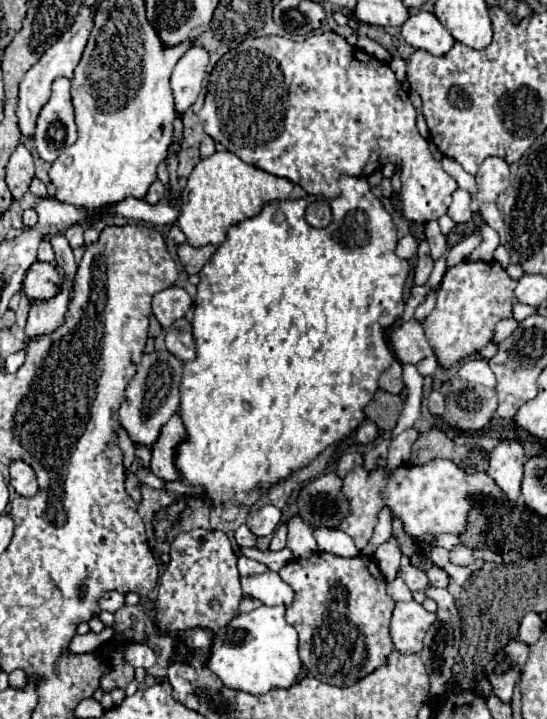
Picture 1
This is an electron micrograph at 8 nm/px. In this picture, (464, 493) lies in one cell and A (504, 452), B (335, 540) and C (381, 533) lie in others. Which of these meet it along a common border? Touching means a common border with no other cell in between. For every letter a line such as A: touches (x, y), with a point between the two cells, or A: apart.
A: touches (495, 484)
B: touches (352, 539)
C: touches (376, 523)

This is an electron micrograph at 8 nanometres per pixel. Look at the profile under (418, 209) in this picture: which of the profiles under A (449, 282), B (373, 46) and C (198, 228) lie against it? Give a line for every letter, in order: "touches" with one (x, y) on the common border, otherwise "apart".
A: apart
B: touches (371, 55)
C: touches (267, 171)

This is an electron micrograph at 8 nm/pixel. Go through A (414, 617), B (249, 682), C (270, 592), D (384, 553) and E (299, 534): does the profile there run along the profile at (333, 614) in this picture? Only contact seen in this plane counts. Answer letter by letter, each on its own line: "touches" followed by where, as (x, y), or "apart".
A: touches (389, 627)
B: touches (297, 636)
C: touches (289, 586)
D: touches (379, 568)
E: touches (306, 558)

